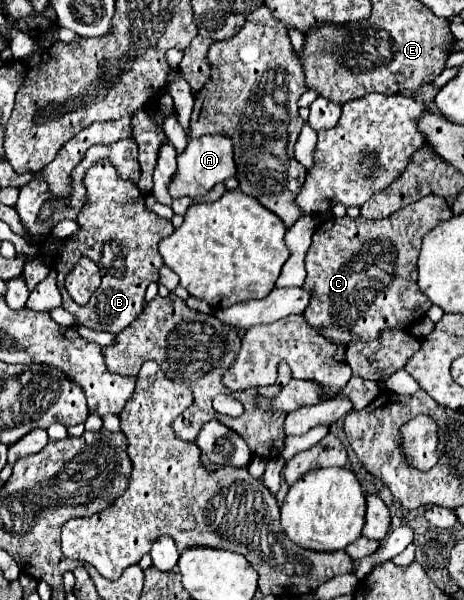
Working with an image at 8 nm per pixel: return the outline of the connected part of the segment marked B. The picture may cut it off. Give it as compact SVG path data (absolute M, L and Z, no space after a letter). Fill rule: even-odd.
M107 158L97 160L97 164L85 172L83 184L87 188L87 204L75 218L79 232L59 244L59 252L53 262L53 270L57 272L57 286L63 296L61 306L75 314L79 324L91 330L119 334L141 314L147 286L159 280L163 258L157 250L157 244L161 238L173 234L173 224L149 212L145 208L145 198L141 192L137 192L137 186L131 180L123 180ZM81 256L89 256L99 266L103 276L101 286L93 292L89 304L85 306L77 306L71 298L67 298L63 286L69 268L73 268Z

